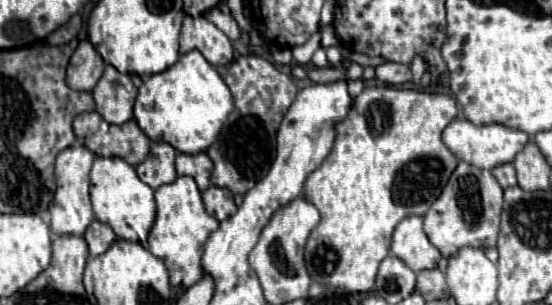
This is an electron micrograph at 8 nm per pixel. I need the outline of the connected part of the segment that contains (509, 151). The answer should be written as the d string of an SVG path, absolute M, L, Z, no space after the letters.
M456 119L452 121L444 133L442 133L442 141L446 143L446 147L460 159L466 161L470 165L476 165L478 169L494 169L496 165L504 165L504 163L512 163L516 153L520 153L520 149L524 149L524 145L528 145L530 135L524 131L516 131L498 123L492 125L474 125L468 119Z

